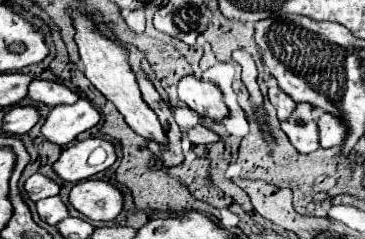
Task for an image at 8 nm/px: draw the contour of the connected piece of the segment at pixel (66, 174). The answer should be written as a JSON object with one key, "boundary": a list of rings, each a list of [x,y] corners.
{"boundary":[[[95,136],[65,148],[53,168],[65,182],[79,182],[109,168],[115,158],[115,146],[109,140]]]}

